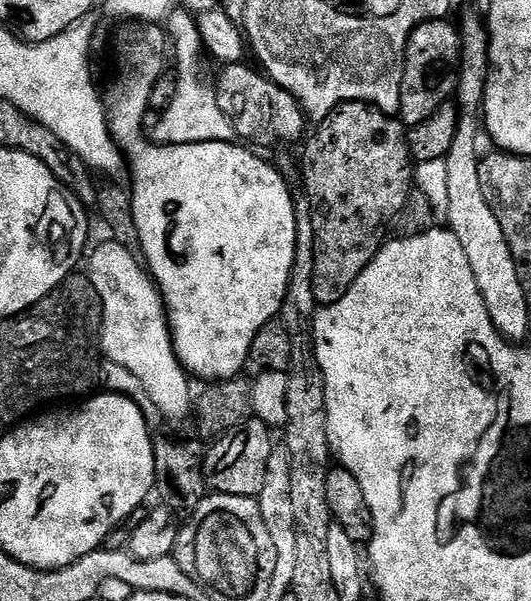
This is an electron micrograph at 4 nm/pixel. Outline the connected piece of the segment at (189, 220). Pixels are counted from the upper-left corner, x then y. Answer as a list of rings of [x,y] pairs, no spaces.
[[[129,23],[125,30],[117,37],[117,61],[121,64],[121,70],[117,73],[117,78],[109,85],[109,90],[104,90],[103,100],[105,103],[105,117],[109,121],[109,133],[113,136],[113,141],[117,146],[121,148],[122,153],[125,154],[125,159],[127,162],[128,172],[131,174],[133,172],[133,185],[131,184],[131,200],[133,203],[133,210],[135,211],[135,227],[139,227],[139,243],[141,244],[140,256],[143,258],[144,264],[147,266],[148,272],[151,274],[156,286],[161,290],[161,299],[165,302],[165,311],[169,318],[169,331],[173,334],[173,349],[177,353],[177,357],[181,361],[181,366],[185,368],[186,373],[189,374],[190,378],[196,379],[197,377],[201,380],[201,383],[216,383],[219,381],[229,381],[232,377],[238,376],[242,372],[241,368],[246,364],[250,364],[251,358],[249,352],[251,351],[253,344],[255,343],[255,337],[259,335],[259,331],[267,324],[269,321],[274,320],[280,314],[281,305],[284,302],[284,296],[287,295],[288,289],[288,279],[291,275],[292,264],[295,263],[295,253],[296,253],[296,207],[294,205],[295,193],[289,190],[289,185],[287,182],[281,178],[281,173],[273,165],[268,165],[261,157],[256,157],[252,153],[254,150],[252,148],[246,147],[241,143],[234,143],[231,141],[212,141],[211,143],[191,143],[190,145],[158,145],[154,143],[141,130],[141,124],[145,121],[145,113],[150,112],[149,108],[149,96],[151,95],[151,87],[155,87],[155,83],[162,77],[165,72],[167,72],[167,65],[165,65],[165,47],[167,49],[167,34],[166,30],[162,28],[160,24],[157,23]]]

